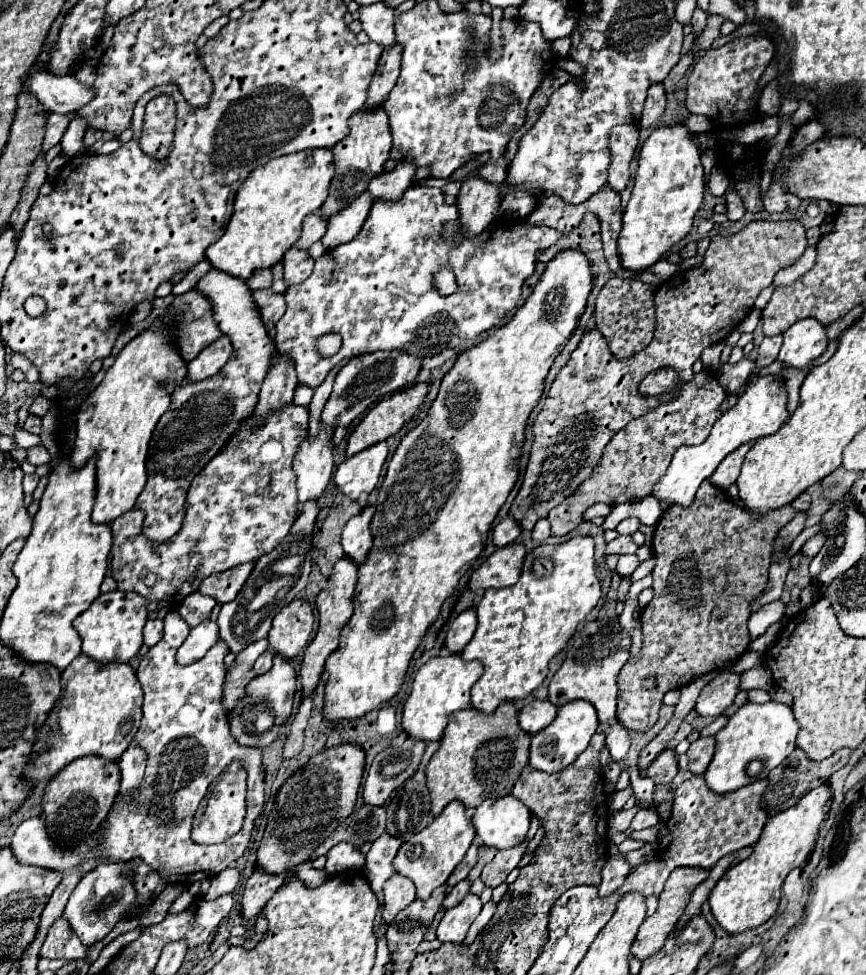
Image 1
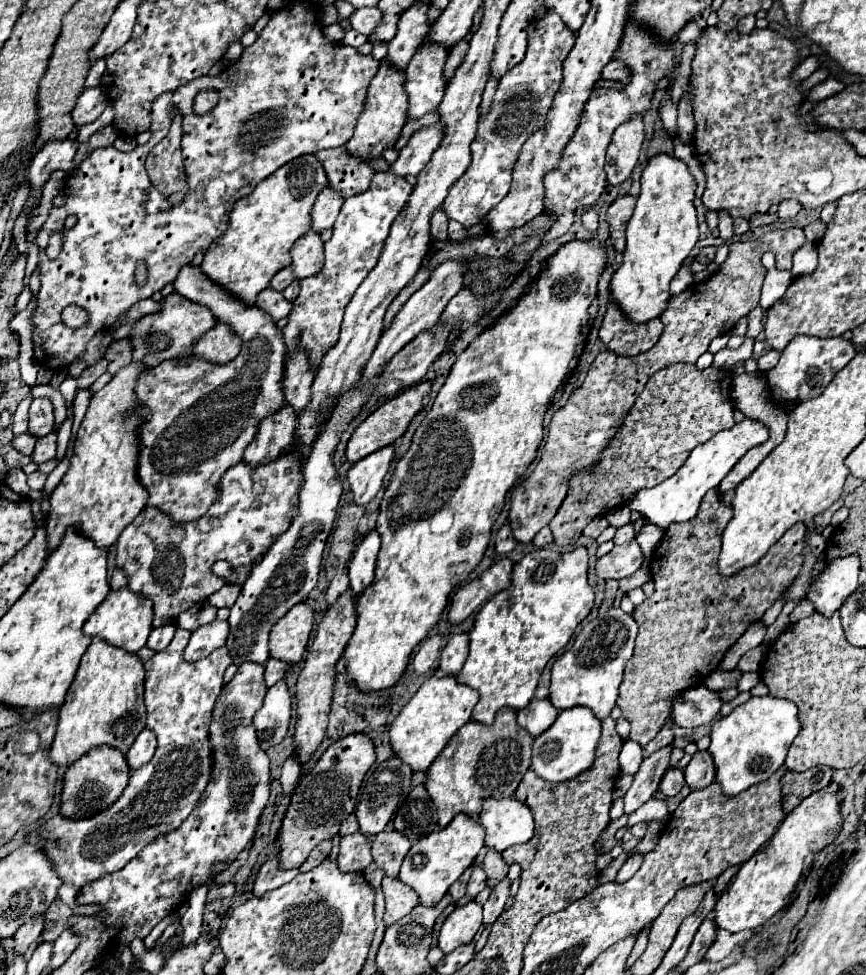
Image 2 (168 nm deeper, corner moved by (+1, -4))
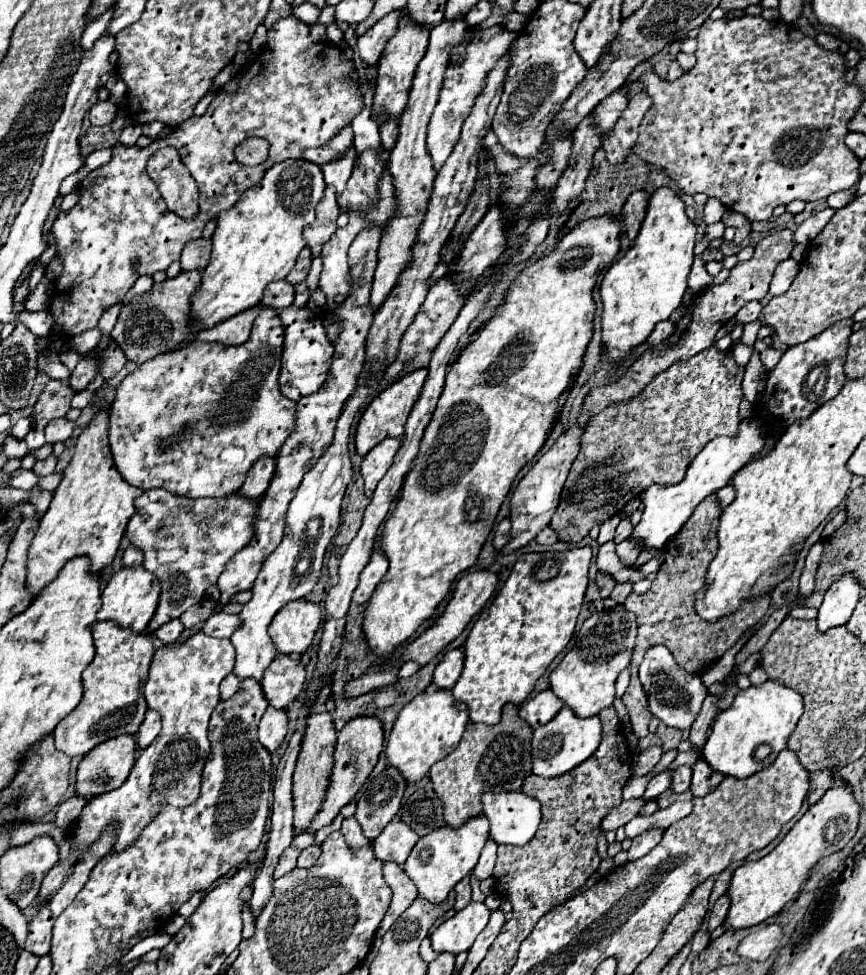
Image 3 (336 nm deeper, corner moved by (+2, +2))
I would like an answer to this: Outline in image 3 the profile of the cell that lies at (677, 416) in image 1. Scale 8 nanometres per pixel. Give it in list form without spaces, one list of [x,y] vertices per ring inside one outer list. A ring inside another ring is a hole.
[[[713,345],[713,347],[709,347],[707,351],[701,351],[701,353],[697,353],[695,357],[691,357],[691,359],[687,359],[687,361],[673,363],[667,371],[655,375],[653,381],[651,381],[637,397],[633,397],[633,399],[629,399],[629,401],[621,401],[621,403],[609,405],[609,407],[605,407],[601,413],[597,413],[595,417],[591,417],[591,421],[587,423],[585,433],[583,433],[583,437],[581,437],[581,451],[579,451],[579,455],[577,455],[571,471],[569,471],[569,477],[567,477],[567,481],[565,481],[565,487],[563,487],[563,493],[561,493],[561,503],[559,503],[555,515],[553,515],[551,523],[549,523],[551,529],[559,535],[559,541],[567,541],[567,543],[577,543],[577,541],[581,541],[583,537],[589,535],[589,531],[591,531],[593,525],[601,525],[601,523],[605,523],[607,519],[611,519],[613,515],[617,515],[631,499],[637,499],[649,485],[655,485],[655,483],[657,483],[657,485],[675,485],[675,483],[679,483],[679,479],[683,479],[683,475],[685,475],[691,459],[695,459],[695,455],[697,455],[711,439],[715,439],[715,437],[719,437],[719,435],[725,435],[725,437],[737,435],[739,423],[741,423],[739,403],[741,403],[741,399],[743,399],[743,391],[741,391],[743,373],[745,373],[745,367],[739,367],[739,365],[735,363],[731,349],[719,351],[719,349]]]

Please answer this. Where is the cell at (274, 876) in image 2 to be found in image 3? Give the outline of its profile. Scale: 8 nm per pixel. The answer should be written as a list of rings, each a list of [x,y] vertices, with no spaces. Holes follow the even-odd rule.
[[[289,847],[287,851],[283,851],[283,855],[281,855],[281,859],[279,859],[279,865],[277,865],[277,869],[275,869],[275,877],[283,877],[283,875],[287,875],[289,871],[293,871],[295,865],[297,865],[299,853],[301,853],[301,851],[299,851],[297,847]]]

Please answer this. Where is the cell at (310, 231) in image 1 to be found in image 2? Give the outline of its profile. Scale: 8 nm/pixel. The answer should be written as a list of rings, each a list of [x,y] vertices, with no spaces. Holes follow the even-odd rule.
[[[326,187],[312,207],[312,225],[310,227],[316,231],[330,229],[340,213],[342,203],[344,203],[342,197],[338,193],[334,193],[330,187]]]

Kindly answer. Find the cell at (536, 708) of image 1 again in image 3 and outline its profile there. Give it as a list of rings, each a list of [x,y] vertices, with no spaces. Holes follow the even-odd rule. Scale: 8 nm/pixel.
[[[547,689],[537,693],[533,699],[525,701],[519,707],[519,715],[535,729],[549,723],[561,711],[561,707],[563,707],[563,701],[557,699],[557,695],[551,689]]]

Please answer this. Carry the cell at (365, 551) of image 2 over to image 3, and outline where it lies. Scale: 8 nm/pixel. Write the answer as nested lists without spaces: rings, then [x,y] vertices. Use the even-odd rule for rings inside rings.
[[[373,551],[373,557],[371,557],[369,565],[363,569],[359,585],[357,585],[355,593],[353,593],[353,601],[355,603],[363,605],[363,603],[369,601],[369,597],[375,591],[375,587],[379,585],[383,575],[387,573],[387,567],[389,567],[389,561],[385,559],[385,555],[381,551]]]

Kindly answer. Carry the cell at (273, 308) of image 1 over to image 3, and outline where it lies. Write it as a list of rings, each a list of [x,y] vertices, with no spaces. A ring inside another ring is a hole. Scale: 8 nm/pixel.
[[[273,281],[267,285],[265,295],[263,295],[263,305],[273,307],[273,309],[281,309],[281,307],[289,307],[295,299],[295,289],[291,283],[287,281]]]

